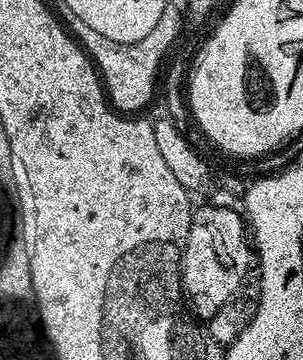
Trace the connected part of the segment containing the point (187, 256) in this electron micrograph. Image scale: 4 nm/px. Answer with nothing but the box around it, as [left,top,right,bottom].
[181,205,248,317]

